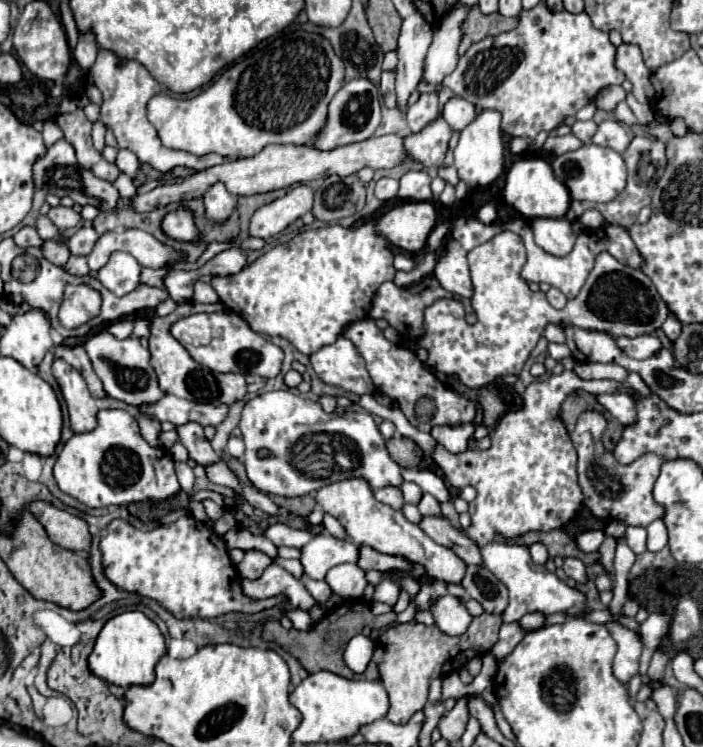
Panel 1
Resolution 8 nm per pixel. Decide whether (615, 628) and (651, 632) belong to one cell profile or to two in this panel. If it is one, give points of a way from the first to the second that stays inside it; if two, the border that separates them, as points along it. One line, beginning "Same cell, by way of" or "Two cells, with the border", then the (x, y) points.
Two cells, with the border (639, 631), (639, 633), (641, 633), (641, 637), (643, 640), (643, 650), (641, 653), (641, 660), (639, 665), (639, 675)

